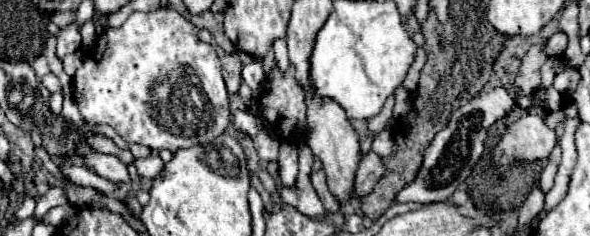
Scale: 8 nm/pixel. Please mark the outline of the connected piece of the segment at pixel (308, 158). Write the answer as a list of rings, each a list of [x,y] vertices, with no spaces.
[[[308,146],[300,148],[300,172],[298,172],[298,180],[294,186],[280,186],[280,198],[294,206],[296,210],[300,210],[306,216],[324,216],[326,210],[310,182],[310,172],[312,172],[312,164],[314,164],[314,154],[310,152]]]

